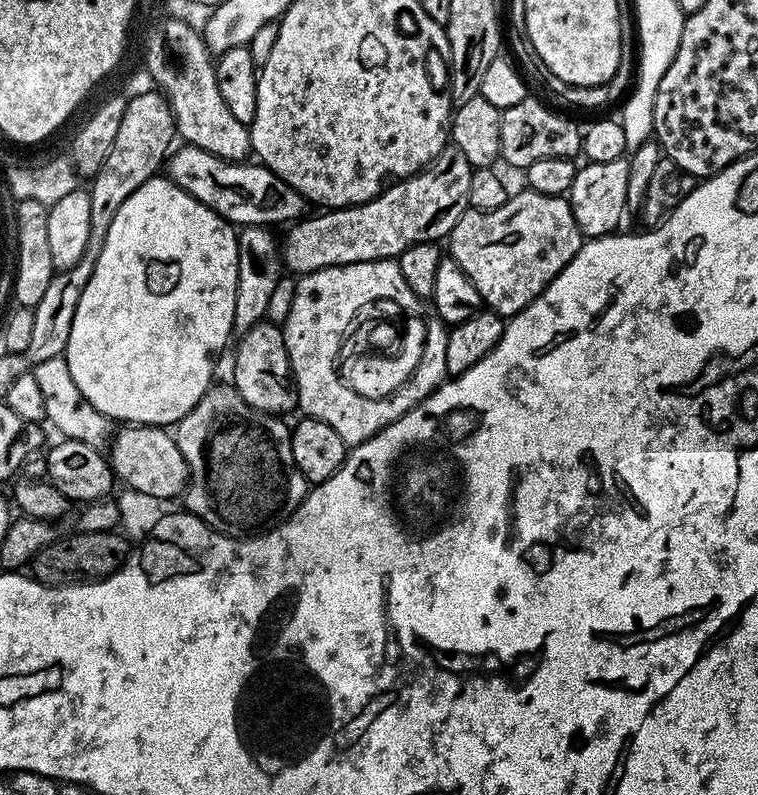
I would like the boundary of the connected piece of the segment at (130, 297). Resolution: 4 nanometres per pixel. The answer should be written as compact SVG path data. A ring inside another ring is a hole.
M153 178L153 179L150 179L150 180L147 180L147 181L146 181L146 182L145 182L145 184L143 184L143 185L142 185L142 186L138 186L138 190L134 190L134 194L130 194L130 198L126 198L126 202L122 202L122 206L118 206L118 214L114 214L114 222L110 222L110 230L109 230L109 231L108 231L108 233L107 233L107 234L106 234L106 242L105 242L105 243L104 243L104 245L103 245L103 246L102 246L102 254L98 254L98 262L97 262L97 263L96 263L96 265L95 265L95 266L94 266L94 274L90 274L90 282L89 282L89 283L88 283L88 285L87 285L87 286L86 286L86 290L82 290L82 298L78 298L78 310L74 310L74 322L73 322L73 323L72 323L72 325L71 325L71 326L70 326L70 342L69 342L69 343L68 343L68 351L67 351L67 353L66 353L66 357L67 357L67 359L68 359L68 364L69 364L69 368L70 368L70 375L71 375L71 377L72 377L72 379L73 379L73 380L74 380L74 382L76 382L76 383L77 383L77 386L78 386L78 390L80 390L80 391L81 391L81 392L82 392L82 394L83 394L83 395L84 395L84 396L85 396L85 398L87 398L87 399L88 399L88 400L89 400L89 402L91 402L91 403L92 403L92 404L93 404L93 405L94 405L94 407L96 407L96 408L97 408L97 409L98 409L98 411L100 411L100 412L101 412L101 413L102 413L102 415L104 415L104 416L106 416L106 417L108 417L108 418L109 418L109 419L110 419L110 420L111 420L111 421L112 421L112 422L117 422L117 420L124 420L124 421L120 421L120 422L127 422L127 423L128 423L128 424L129 424L129 425L132 425L132 426L139 426L139 425L141 425L141 424L151 424L151 425L153 425L153 426L174 426L174 425L175 425L175 424L177 424L177 422L179 422L179 421L180 421L180 419L182 419L182 418L183 418L183 417L184 417L184 416L185 416L185 415L186 415L186 414L190 414L190 410L194 410L194 406L195 406L195 405L196 405L196 403L197 403L197 402L199 402L199 400L200 400L200 399L201 399L201 398L202 398L202 394L206 394L206 393L207 393L207 392L208 392L208 389L209 389L209 387L210 387L210 385L211 385L211 384L212 384L212 383L213 383L213 380L214 380L214 377L212 377L212 371L214 371L214 370L215 370L215 368L216 368L216 355L218 355L218 354L219 354L219 352L220 352L220 351L222 351L222 350L223 350L223 348L224 348L224 347L226 347L226 346L227 346L227 344L228 344L228 339L230 339L230 340L232 340L232 339L233 339L233 336L234 336L234 335L233 335L233 333L232 333L232 323L233 323L233 322L234 322L234 310L235 310L235 290L237 290L237 288L238 288L238 232L237 232L237 229L236 229L236 228L235 228L235 227L233 227L233 225L231 225L231 224L229 224L229 223L228 223L228 221L226 221L226 220L224 220L224 219L222 219L222 217L220 217L220 215L219 215L219 214L218 214L218 213L216 213L216 212L215 212L215 211L214 211L214 210L210 210L210 209L209 209L209 208L208 208L208 207L206 207L206 206L205 206L205 204L203 204L203 203L202 203L202 202L198 202L198 201L197 201L197 200L195 200L195 199L194 199L194 197L193 197L193 196L191 196L191 195L190 195L190 194L186 194L186 193L185 193L185 192L184 192L184 191L182 191L182 190L181 190L181 188L179 188L179 187L178 187L178 185L177 185L177 184L173 184L173 183L172 183L172 181L171 181L171 180L169 180L169 179L167 179L167 178Z

